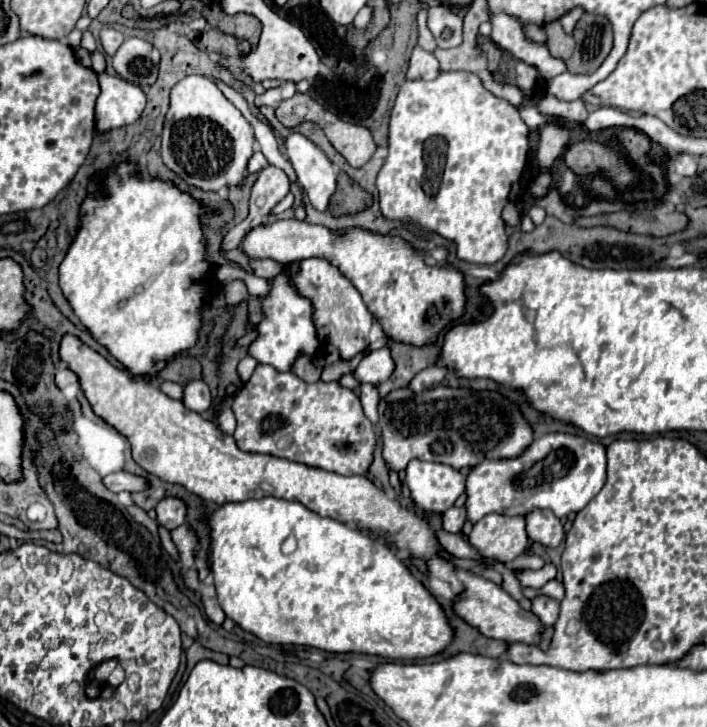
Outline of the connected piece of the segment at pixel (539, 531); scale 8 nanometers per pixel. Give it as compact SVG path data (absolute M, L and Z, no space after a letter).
M530 512L526 516L526 532L532 542L546 548L558 548L564 542L564 526L552 512Z

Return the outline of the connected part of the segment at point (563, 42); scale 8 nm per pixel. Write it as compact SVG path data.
M554 20L552 24L544 26L546 30L546 46L550 50L550 56L560 58L560 60L568 60L574 52L574 38L564 34L560 20Z

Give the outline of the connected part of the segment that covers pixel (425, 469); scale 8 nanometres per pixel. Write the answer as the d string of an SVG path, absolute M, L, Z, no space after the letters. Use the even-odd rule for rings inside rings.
M412 460L406 468L406 484L418 508L446 512L464 492L466 476L452 466Z

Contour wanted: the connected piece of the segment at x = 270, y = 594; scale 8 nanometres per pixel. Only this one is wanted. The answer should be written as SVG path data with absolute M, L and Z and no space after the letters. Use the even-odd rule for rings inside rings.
M266 496L266 498L260 498L260 500L252 498L252 500L244 500L244 502L230 502L230 504L218 506L216 510L206 512L204 522L210 526L210 572L214 576L214 586L216 586L216 594L218 594L218 602L220 602L222 610L238 626L256 634L260 640L264 640L268 644L312 646L312 648L320 648L320 650L326 650L326 652L364 652L364 654L378 654L378 656L384 656L388 660L414 660L414 658L428 658L428 656L434 656L434 654L442 652L448 646L448 642L452 640L454 632L448 626L448 620L444 616L442 606L422 586L422 582L418 582L410 574L410 570L400 562L400 558L382 540L374 542L372 538L364 536L356 528L348 528L346 524L342 524L338 520L318 516L316 512L310 512L308 508L304 508L298 502L288 502L288 500L274 498L274 496ZM288 534L296 536L298 546L292 554L286 556L286 554L282 554L280 546L288 538Z

